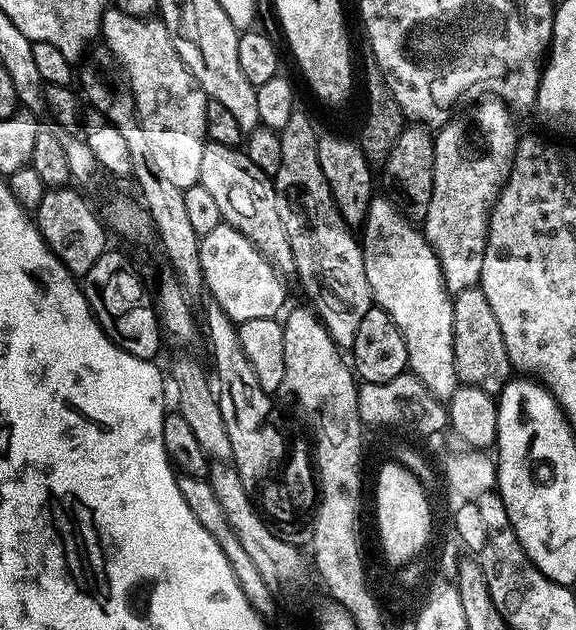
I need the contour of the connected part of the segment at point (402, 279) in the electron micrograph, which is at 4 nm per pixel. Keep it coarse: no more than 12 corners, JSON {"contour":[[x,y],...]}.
{"contour":[[394,199],[361,225],[371,298],[409,371],[447,402],[453,296]]}

